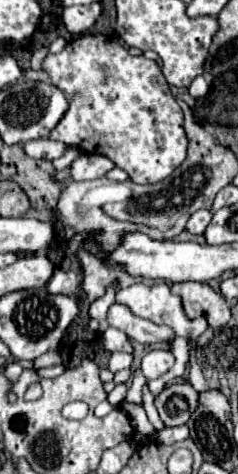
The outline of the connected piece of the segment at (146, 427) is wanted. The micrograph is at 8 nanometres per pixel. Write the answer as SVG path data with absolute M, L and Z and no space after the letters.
M124 405L124 407L122 407L122 411L126 411L126 413L128 413L130 423L134 425L134 429L136 429L138 433L146 433L146 435L156 433L154 425L148 421L146 411L144 411L142 407L136 407L136 405Z

